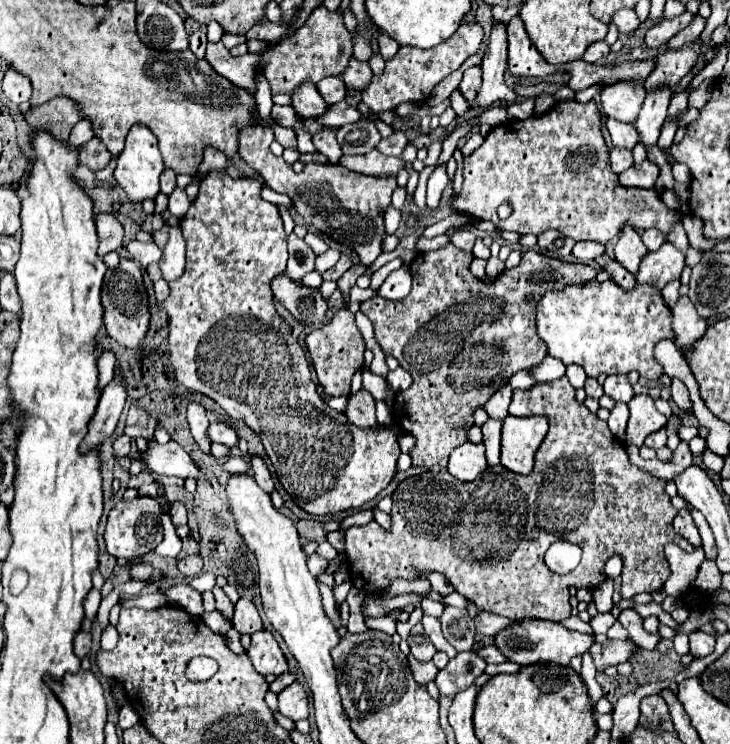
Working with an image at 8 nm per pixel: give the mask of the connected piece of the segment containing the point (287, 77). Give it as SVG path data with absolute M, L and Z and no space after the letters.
M325 6L317 8L309 16L309 20L289 38L281 40L279 44L273 44L265 56L263 56L263 72L265 78L271 84L273 94L287 92L291 94L297 84L309 80L309 82L319 82L327 76L339 76L345 70L345 64L353 56L353 46L351 46L351 34L343 26L343 18L339 12L329 12Z

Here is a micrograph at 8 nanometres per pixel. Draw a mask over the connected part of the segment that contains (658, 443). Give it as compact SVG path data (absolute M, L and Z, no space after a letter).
M661 428L661 430L653 432L653 434L649 434L649 436L645 438L645 446L653 448L653 450L663 448L663 446L665 446L665 442L667 442L667 430L665 430L665 428Z

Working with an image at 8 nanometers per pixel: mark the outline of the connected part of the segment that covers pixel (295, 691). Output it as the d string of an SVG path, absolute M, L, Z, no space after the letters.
M293 682L291 686L283 688L277 694L279 700L279 712L287 718L291 718L293 722L307 718L309 716L309 702L307 702L307 694L303 690L303 686L299 682Z

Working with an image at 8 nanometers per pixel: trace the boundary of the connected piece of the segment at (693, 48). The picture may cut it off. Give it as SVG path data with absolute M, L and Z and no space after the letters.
M699 36L697 40L693 40L691 44L687 44L685 48L679 50L667 50L663 54L657 56L655 60L655 68L653 72L647 76L645 80L645 88L655 88L657 84L661 84L661 80L669 80L671 88L675 88L675 84L693 68L693 64L697 62L701 48L705 46L705 40Z

